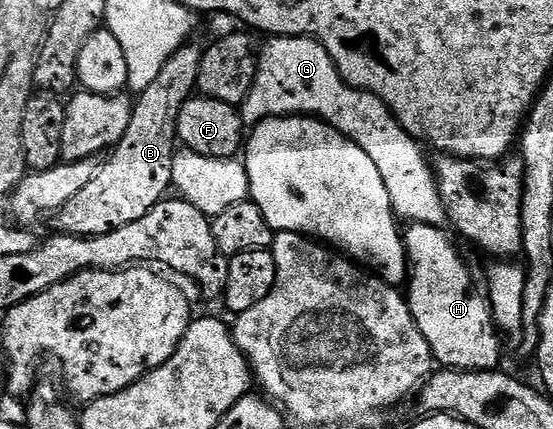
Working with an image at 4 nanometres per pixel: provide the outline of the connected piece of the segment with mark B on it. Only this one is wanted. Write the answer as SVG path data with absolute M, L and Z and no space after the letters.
M185 45L178 53L171 55L161 69L157 81L153 81L149 89L138 92L133 103L129 129L125 129L125 137L121 137L119 144L110 152L111 160L100 166L97 177L94 177L81 193L70 198L63 208L54 213L56 232L80 235L83 239L87 239L90 235L104 235L125 225L133 225L133 221L141 221L141 217L145 217L157 204L162 203L168 192L172 190L173 161L179 137L177 121L181 117L181 109L196 94L203 61L204 48L191 46Z

